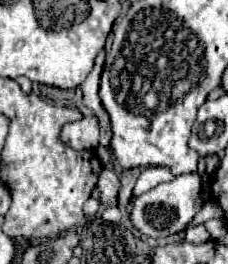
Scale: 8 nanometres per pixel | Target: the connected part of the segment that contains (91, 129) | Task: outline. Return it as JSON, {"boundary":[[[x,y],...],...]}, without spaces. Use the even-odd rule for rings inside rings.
{"boundary":[[[88,115],[82,117],[80,121],[64,125],[60,133],[60,141],[78,151],[96,149],[100,143],[100,129],[98,129],[96,115]]]}

